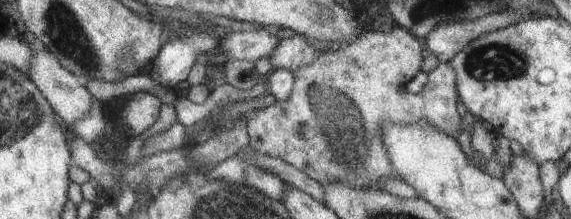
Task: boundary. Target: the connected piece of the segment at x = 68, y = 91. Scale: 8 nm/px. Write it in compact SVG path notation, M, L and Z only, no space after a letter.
M48 50L34 53L28 76L40 89L44 98L50 103L57 118L66 127L70 128L74 122L86 118L90 110L92 110L93 96L86 88L84 80L62 67Z

